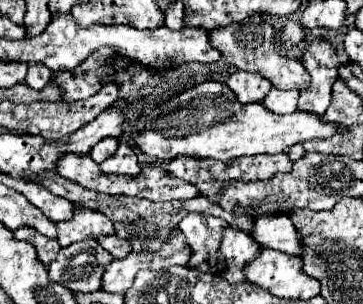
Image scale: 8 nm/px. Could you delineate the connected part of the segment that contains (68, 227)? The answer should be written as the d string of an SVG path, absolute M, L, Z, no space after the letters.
M74 203L74 215L68 221L58 221L58 243L62 247L68 247L74 241L82 241L86 237L100 237L114 233L114 223L100 211L94 211L90 207L82 207Z

